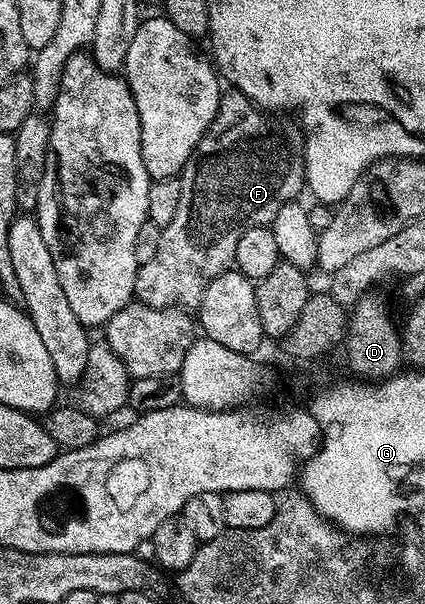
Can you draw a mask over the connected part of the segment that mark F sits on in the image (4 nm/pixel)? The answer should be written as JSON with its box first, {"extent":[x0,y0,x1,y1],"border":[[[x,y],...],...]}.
{"extent":[134,92,306,309],"border":[[[223,92],[208,131],[204,131],[200,143],[196,143],[196,151],[192,151],[181,171],[180,207],[176,207],[172,223],[162,229],[154,258],[138,266],[134,295],[141,304],[153,309],[196,307],[201,303],[208,283],[234,265],[236,243],[240,243],[240,235],[249,229],[269,226],[276,211],[280,211],[286,202],[295,200],[299,196],[298,192],[303,192],[306,158],[301,144],[282,133],[274,133],[274,125],[266,117],[269,116],[253,105],[243,93]]]}

